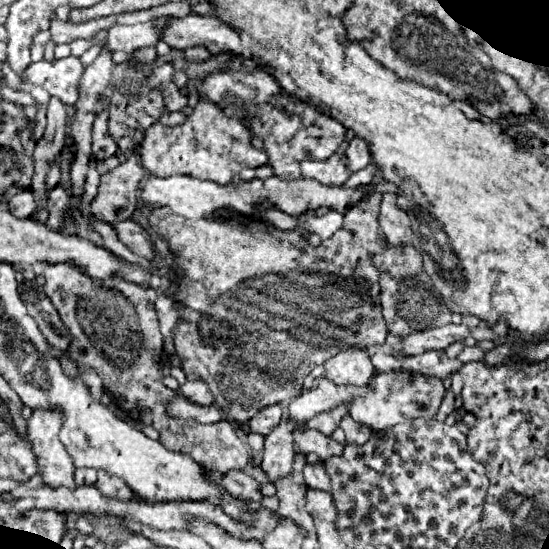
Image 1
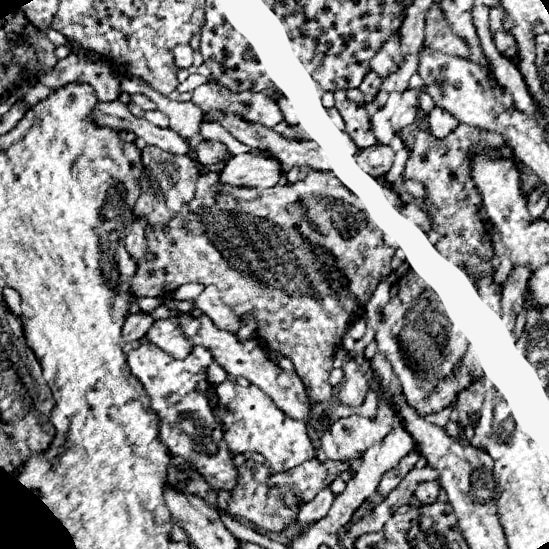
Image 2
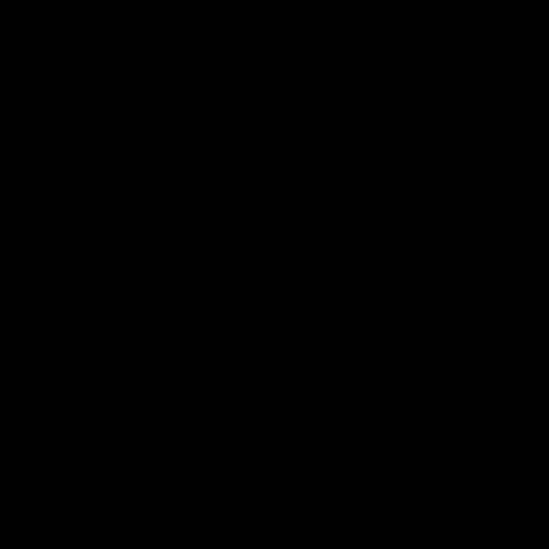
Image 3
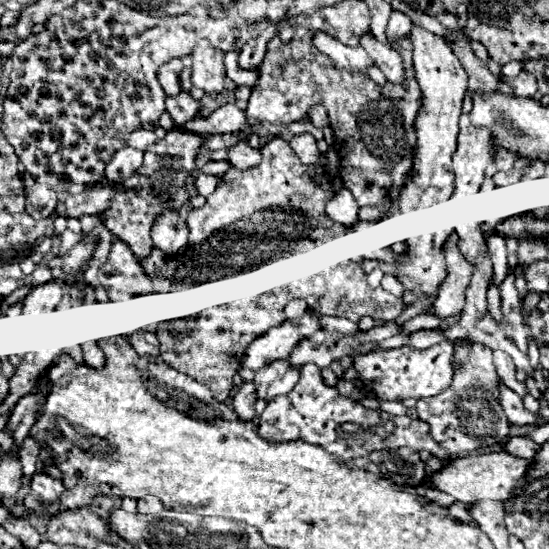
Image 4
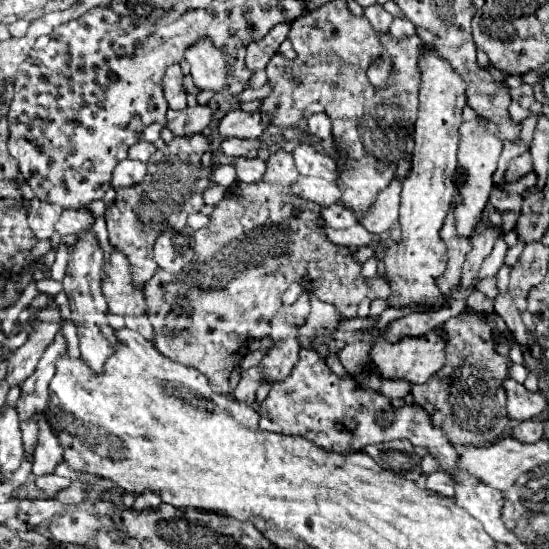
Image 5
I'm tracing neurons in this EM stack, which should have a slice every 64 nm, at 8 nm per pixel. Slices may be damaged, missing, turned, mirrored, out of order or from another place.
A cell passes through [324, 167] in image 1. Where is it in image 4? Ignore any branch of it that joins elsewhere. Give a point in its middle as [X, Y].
[274, 380]

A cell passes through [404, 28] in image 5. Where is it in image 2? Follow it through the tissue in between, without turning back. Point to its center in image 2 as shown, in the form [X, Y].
[532, 244]

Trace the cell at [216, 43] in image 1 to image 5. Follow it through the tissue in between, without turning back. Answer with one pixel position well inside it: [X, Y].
[498, 467]

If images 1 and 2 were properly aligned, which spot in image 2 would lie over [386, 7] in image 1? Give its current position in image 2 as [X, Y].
[13, 437]

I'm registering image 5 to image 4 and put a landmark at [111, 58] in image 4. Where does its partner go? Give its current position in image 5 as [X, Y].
[113, 69]

